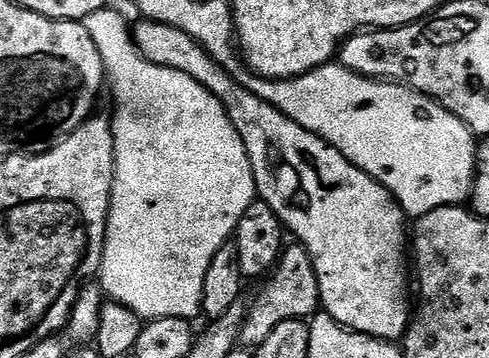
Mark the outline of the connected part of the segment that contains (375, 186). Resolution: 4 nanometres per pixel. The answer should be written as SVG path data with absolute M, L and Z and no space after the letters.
M143 19L133 27L135 47L149 62L165 69L177 69L193 77L227 110L233 129L241 137L249 153L249 161L255 178L256 196L283 223L288 232L296 235L298 246L309 253L313 269L317 273L319 302L326 314L332 315L340 327L355 331L358 335L368 335L374 339L399 341L406 336L413 319L413 307L407 304L407 271L409 275L409 219L399 208L399 202L373 177L366 175L360 167L354 167L333 145L329 145L320 135L314 135L289 117L281 114L276 107L263 103L261 97L245 90L238 81L229 77L189 33L173 29L173 25Z

